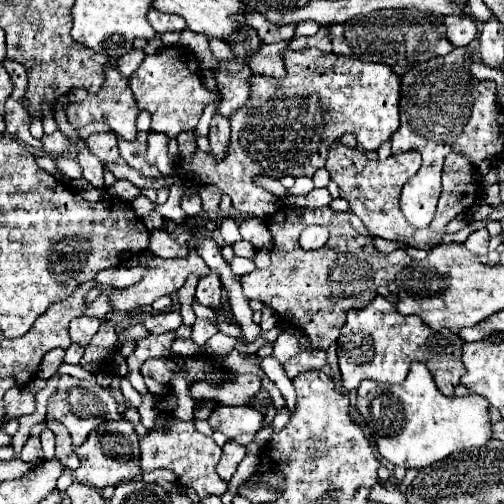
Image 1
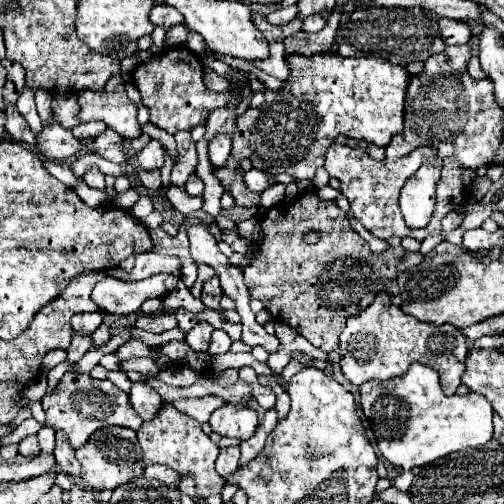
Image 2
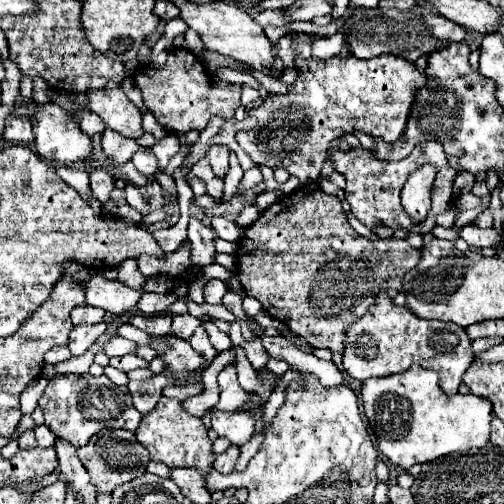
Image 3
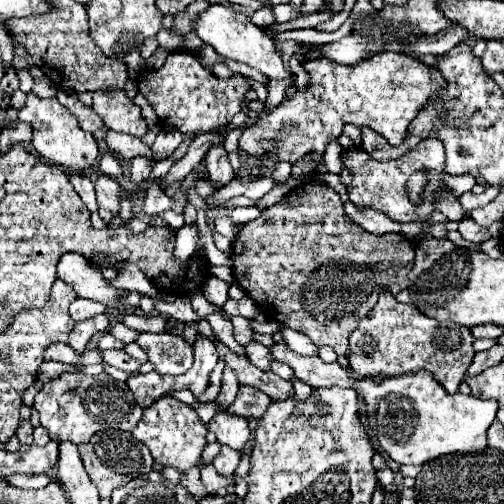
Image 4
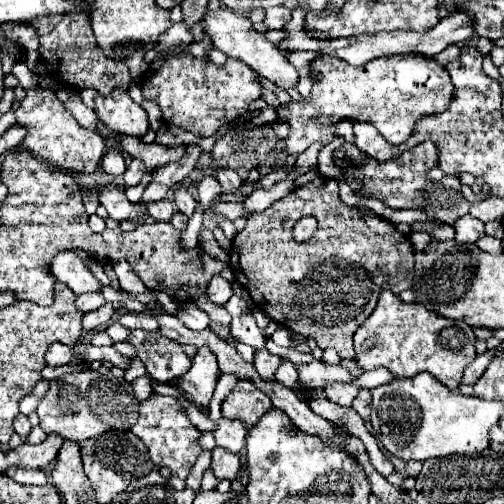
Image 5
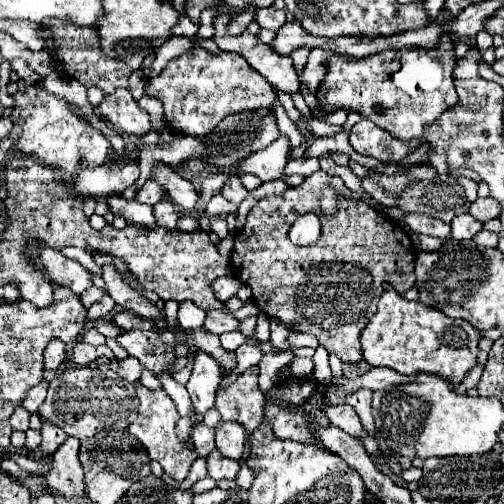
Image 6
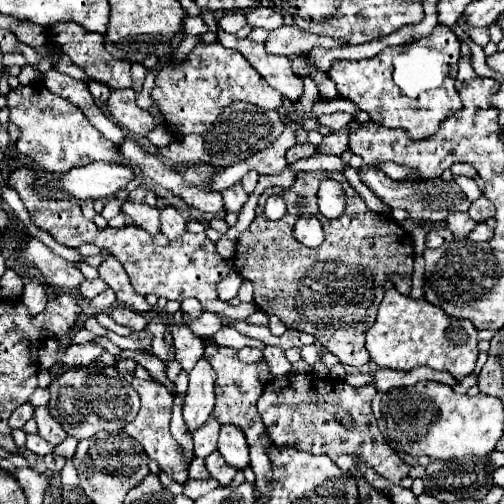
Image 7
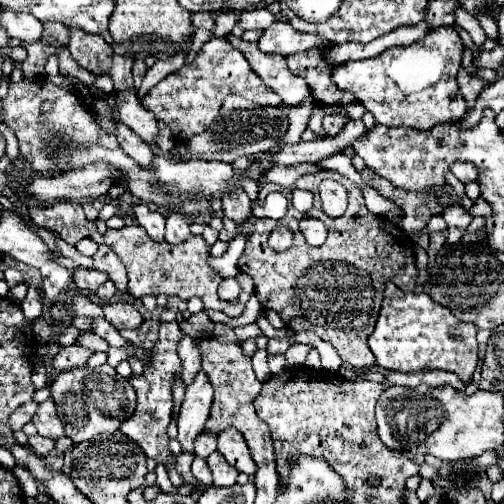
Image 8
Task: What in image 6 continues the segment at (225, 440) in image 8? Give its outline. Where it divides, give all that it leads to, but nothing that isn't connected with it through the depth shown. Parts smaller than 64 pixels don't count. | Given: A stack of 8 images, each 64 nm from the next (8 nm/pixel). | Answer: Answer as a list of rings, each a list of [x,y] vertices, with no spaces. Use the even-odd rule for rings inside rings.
[[[220,422],[216,428],[216,448],[234,460],[240,460],[246,450],[246,430],[238,422]]]

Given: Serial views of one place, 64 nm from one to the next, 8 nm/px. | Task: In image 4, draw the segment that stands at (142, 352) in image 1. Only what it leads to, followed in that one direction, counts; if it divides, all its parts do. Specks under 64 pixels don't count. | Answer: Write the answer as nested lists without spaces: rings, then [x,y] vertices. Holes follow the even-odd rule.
[[[106,332],[106,334],[102,334],[102,340],[98,342],[98,348],[102,348],[102,350],[122,350],[126,344],[122,342],[122,340],[116,340],[110,332]]]

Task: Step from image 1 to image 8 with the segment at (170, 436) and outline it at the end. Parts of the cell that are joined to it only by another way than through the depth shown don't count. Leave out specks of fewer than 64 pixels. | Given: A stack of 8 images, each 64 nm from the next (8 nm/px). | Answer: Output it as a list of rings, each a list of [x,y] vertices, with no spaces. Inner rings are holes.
[[[160,310],[160,338],[156,342],[156,350],[152,352],[152,364],[144,366],[144,374],[142,376],[132,376],[130,384],[134,386],[136,394],[138,394],[138,406],[136,412],[120,426],[120,430],[124,432],[124,436],[128,436],[130,440],[138,442],[144,450],[144,454],[152,460],[156,460],[158,464],[164,464],[168,468],[168,474],[172,478],[172,482],[176,486],[182,484],[182,476],[178,474],[178,470],[174,468],[174,464],[170,464],[172,460],[172,452],[168,448],[168,424],[172,418],[172,410],[174,410],[174,400],[172,400],[172,380],[176,376],[176,372],[182,370],[182,362],[176,354],[176,346],[180,342],[180,338],[184,336],[184,332],[180,330],[178,322],[176,322],[176,312],[174,310]]]

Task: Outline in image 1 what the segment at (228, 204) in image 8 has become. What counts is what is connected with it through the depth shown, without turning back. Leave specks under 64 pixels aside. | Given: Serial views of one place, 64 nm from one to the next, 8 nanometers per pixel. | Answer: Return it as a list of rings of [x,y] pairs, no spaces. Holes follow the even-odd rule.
[[[214,114],[212,118],[212,124],[210,124],[210,150],[222,158],[226,154],[226,148],[228,148],[228,140],[230,140],[230,122],[228,118],[220,116],[220,114]]]

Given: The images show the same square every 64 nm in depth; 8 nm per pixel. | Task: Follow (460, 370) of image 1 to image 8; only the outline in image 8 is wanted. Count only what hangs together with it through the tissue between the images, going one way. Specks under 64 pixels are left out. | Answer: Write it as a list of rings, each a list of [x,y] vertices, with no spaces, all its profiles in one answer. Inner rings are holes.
[[[398,288],[386,290],[378,322],[368,336],[368,346],[376,356],[376,364],[386,370],[420,372],[422,368],[436,368],[454,372],[468,382],[478,362],[476,326],[460,322],[448,308],[436,304],[428,294],[406,294]]]

